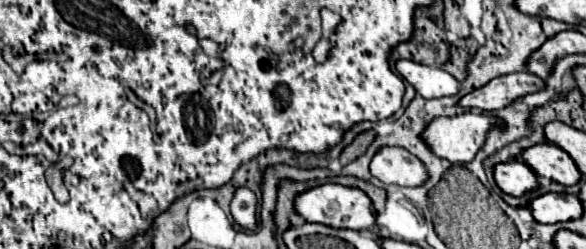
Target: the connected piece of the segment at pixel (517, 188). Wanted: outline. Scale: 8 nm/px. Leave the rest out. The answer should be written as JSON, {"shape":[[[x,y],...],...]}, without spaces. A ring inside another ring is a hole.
{"shape":[[[516,159],[494,165],[494,181],[504,193],[514,197],[520,197],[522,193],[538,187],[534,171]]]}

